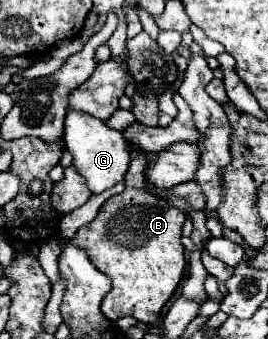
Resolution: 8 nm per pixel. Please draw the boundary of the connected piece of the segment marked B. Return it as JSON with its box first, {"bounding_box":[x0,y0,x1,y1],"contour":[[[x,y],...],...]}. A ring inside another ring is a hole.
{"bounding_box":[75,187,185,323],"contour":[[[125,187],[123,193],[107,199],[97,217],[75,233],[93,265],[113,279],[113,287],[101,303],[101,311],[109,321],[131,315],[141,323],[155,323],[163,305],[171,299],[185,271],[185,247],[181,243],[181,227],[185,213],[157,199],[145,189]],[[119,241],[139,243],[137,247],[121,245]]]}

